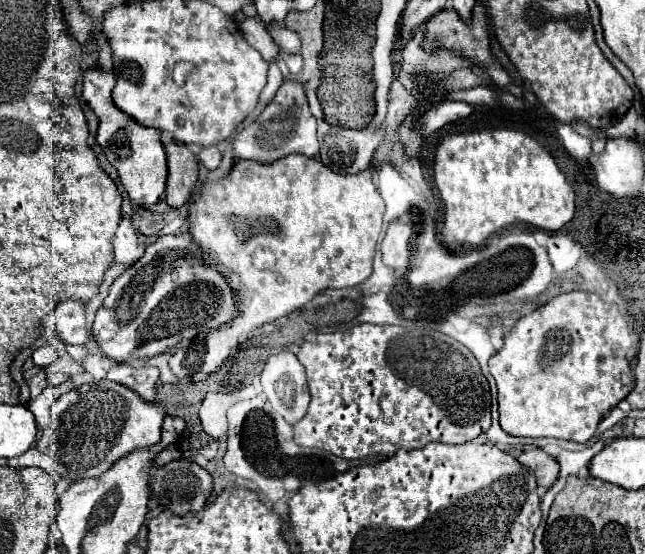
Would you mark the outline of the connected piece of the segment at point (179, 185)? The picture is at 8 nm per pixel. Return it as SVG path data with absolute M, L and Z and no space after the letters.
M171 142L165 146L167 152L167 190L165 190L165 202L171 208L181 208L189 202L195 186L197 186L197 170L199 162L197 156L189 150L189 146Z

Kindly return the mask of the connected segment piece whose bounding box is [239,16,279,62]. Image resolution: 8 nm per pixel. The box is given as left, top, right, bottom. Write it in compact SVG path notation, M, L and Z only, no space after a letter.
M247 16L247 18L241 22L239 28L241 28L245 40L247 40L253 48L257 48L267 62L275 62L275 58L279 56L277 44L275 44L273 38L269 36L269 32L267 32L267 28L265 28L265 24L261 22L259 16L255 16L255 18Z

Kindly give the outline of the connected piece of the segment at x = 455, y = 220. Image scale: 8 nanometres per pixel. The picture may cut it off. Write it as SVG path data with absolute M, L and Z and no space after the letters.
M497 128L451 134L436 149L433 178L441 200L445 202L443 236L447 244L483 246L489 236L515 222L533 224L553 232L563 228L575 214L575 192L571 182L561 174L553 156L533 136L521 130Z

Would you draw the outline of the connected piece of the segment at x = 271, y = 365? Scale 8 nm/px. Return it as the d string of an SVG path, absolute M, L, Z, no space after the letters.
M281 350L273 356L269 356L267 366L261 374L261 384L263 384L263 390L269 398L269 402L273 404L273 408L279 410L281 416L289 424L297 424L305 416L307 406L309 406L309 388L307 388L307 380L305 380L305 368L293 352Z

